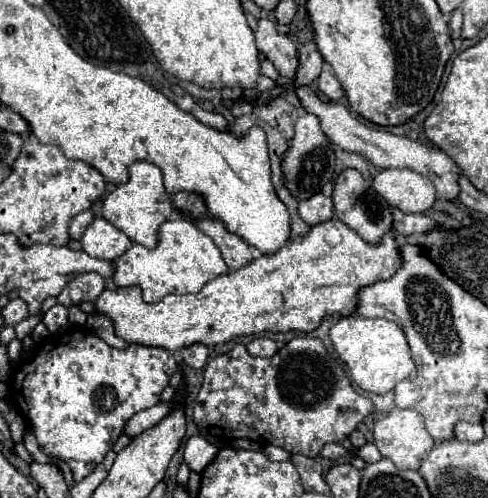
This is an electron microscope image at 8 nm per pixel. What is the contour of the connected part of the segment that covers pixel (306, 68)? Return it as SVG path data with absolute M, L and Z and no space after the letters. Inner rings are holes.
M306 42L300 52L298 52L298 68L296 68L296 78L292 78L292 86L308 86L312 80L316 80L322 72L322 58L320 52L316 50L314 42Z

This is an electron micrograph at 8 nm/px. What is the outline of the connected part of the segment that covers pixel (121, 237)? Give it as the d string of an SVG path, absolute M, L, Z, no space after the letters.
M96 218L82 236L82 248L94 258L116 260L130 246L130 238L118 228L114 228L106 218Z

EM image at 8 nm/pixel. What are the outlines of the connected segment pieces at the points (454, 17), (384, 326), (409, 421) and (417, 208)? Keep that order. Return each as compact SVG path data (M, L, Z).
M456 8L452 14L450 14L450 32L452 32L452 38L460 38L460 28L462 28L462 10Z
M344 316L330 328L330 338L338 356L350 368L354 382L372 394L390 392L400 380L414 380L416 364L410 356L410 346L402 328L384 318L360 318L360 316Z
M394 408L374 424L374 444L378 446L380 454L384 458L390 458L400 470L418 470L420 462L428 458L430 450L434 448L434 440L424 428L422 414L416 410L402 410L402 408Z
M382 170L374 176L372 188L392 208L402 212L424 212L436 200L432 182L412 170Z

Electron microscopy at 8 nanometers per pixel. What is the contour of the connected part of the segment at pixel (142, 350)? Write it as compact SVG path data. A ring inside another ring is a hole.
M76 330L72 334L52 336L48 346L44 346L32 358L32 362L20 368L24 376L20 378L20 384L14 386L14 390L18 390L14 392L14 402L22 416L28 420L40 450L48 456L64 460L72 468L74 482L80 482L104 460L106 452L112 450L114 442L124 432L126 422L134 414L160 402L160 392L168 386L176 370L178 364L174 356L164 348L130 344L124 350L116 350L88 330Z

